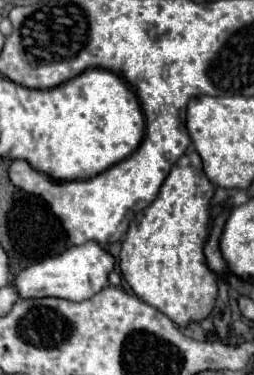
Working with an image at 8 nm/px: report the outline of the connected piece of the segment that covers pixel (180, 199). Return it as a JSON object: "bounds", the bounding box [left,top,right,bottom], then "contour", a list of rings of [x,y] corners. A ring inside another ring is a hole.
{"bounds":[119,151,221,325],"contour":[[[195,151],[183,155],[173,165],[171,173],[167,175],[165,183],[161,185],[157,199],[147,209],[137,213],[137,217],[131,221],[131,225],[125,233],[125,239],[121,243],[119,263],[121,263],[123,277],[127,279],[131,289],[139,295],[141,301],[153,305],[155,309],[165,313],[177,325],[187,325],[193,319],[199,321],[199,319],[207,317],[215,307],[217,283],[221,281],[221,277],[207,267],[207,259],[203,253],[205,243],[207,243],[207,225],[209,225],[209,217],[211,217],[209,203],[211,203],[213,195],[215,195],[215,185],[207,179],[201,157]]]}

